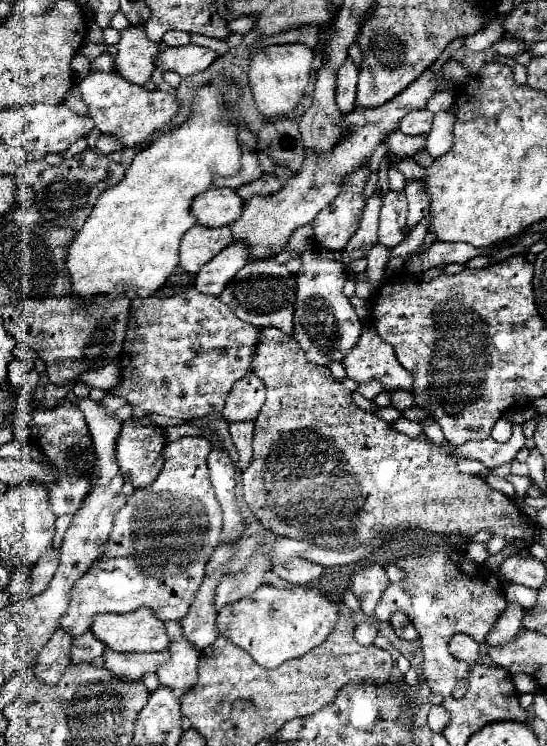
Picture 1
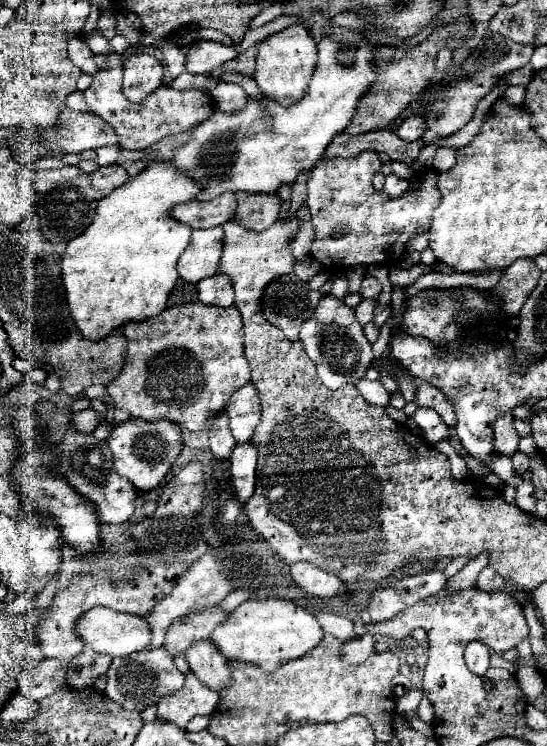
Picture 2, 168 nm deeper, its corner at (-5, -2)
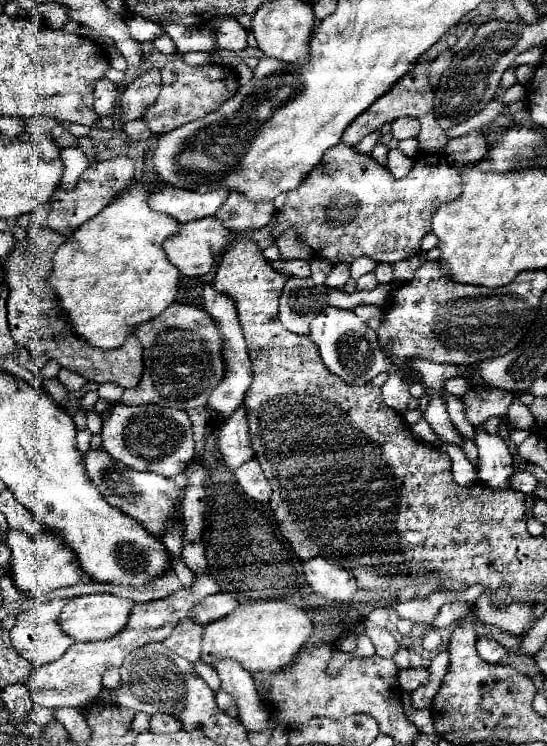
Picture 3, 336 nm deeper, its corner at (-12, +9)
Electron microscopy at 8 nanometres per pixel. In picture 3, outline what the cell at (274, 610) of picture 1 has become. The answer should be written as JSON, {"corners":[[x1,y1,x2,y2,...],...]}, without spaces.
{"corners":[[282,600,240,604,232,614,222,620,210,622,202,632,200,660,216,664,220,660,236,660,248,672,276,672,290,664,298,648,312,632,312,620,306,610,296,608]]}

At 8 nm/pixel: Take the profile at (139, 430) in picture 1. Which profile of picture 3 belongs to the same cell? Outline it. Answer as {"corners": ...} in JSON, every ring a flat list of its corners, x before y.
{"corners":[[114,404,108,412,102,414,102,448,128,468,148,470,172,478,180,474,194,458,190,418,184,410,162,408,158,404]]}

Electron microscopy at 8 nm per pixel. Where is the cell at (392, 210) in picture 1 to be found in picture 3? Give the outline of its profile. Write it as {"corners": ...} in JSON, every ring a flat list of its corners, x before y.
{"corners":[[392,148,392,150,388,152,388,162,386,162,386,166,388,166,390,174,392,174,392,176,396,176,396,180,402,180,402,178,404,178,404,176,408,176,408,172,412,170,414,160,412,160,412,158,408,158,402,150]]}

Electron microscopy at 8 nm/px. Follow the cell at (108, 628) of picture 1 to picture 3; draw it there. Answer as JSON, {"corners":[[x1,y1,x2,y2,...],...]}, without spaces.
{"corners":[[88,594,88,596,76,596,70,600,62,612,60,612,60,628,76,642,96,642,106,640,110,636,116,636,124,624,130,618,134,602,126,598,118,598,112,594]]}

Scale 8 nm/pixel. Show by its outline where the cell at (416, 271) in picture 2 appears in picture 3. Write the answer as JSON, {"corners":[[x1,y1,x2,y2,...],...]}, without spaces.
{"corners":[[378,264,374,268,374,276,378,284,390,284,392,282,392,268,388,264]]}

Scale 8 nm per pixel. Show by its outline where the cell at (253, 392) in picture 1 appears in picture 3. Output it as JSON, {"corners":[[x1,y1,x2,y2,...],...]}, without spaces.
{"corners":[[238,408,228,420,226,426,220,430,218,448,224,464,230,470,236,470,240,464,248,462,254,452,250,448,248,440,248,422,246,422,246,410]]}

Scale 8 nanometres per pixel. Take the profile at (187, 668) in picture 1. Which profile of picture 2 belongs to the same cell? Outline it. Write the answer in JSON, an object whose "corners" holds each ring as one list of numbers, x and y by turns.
{"corners":[[191,671,185,675,185,685,169,695,159,699,157,719,173,721,181,729,185,729,187,721,195,715,209,715,217,707,219,695,209,691,205,683,201,683]]}

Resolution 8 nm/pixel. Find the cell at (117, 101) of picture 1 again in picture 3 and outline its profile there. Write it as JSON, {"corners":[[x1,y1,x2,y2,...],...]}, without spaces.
{"corners":[[180,58,168,62,161,69,162,92,158,100,146,110,144,122,148,128,160,136,166,134,182,124,198,120,208,112,216,110,222,102,232,98,238,90,238,72,232,66,218,66,218,64,190,65]]}

